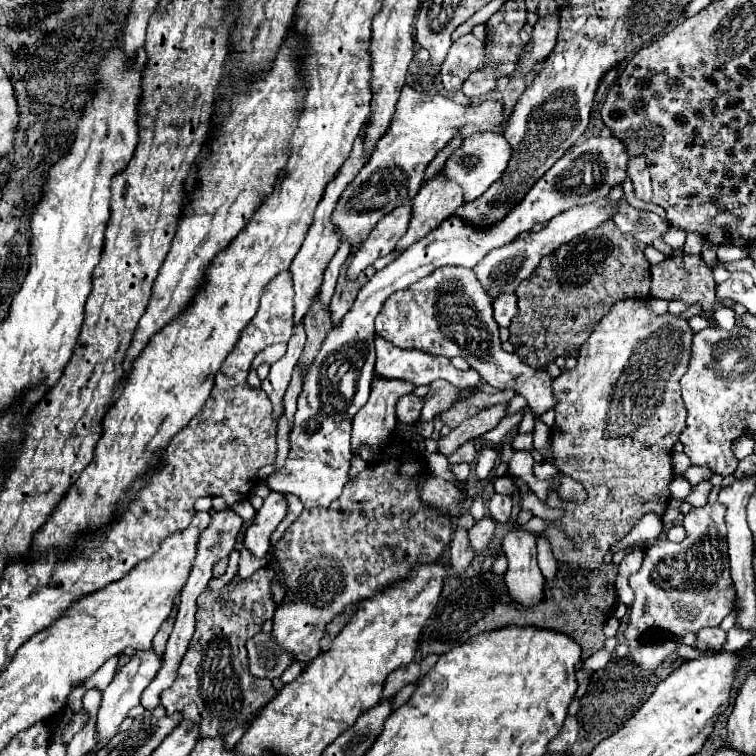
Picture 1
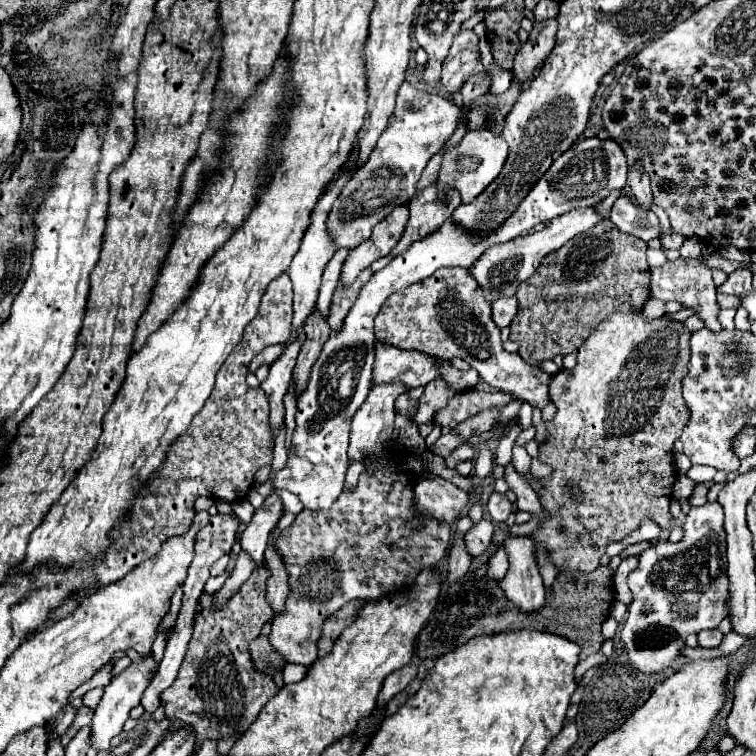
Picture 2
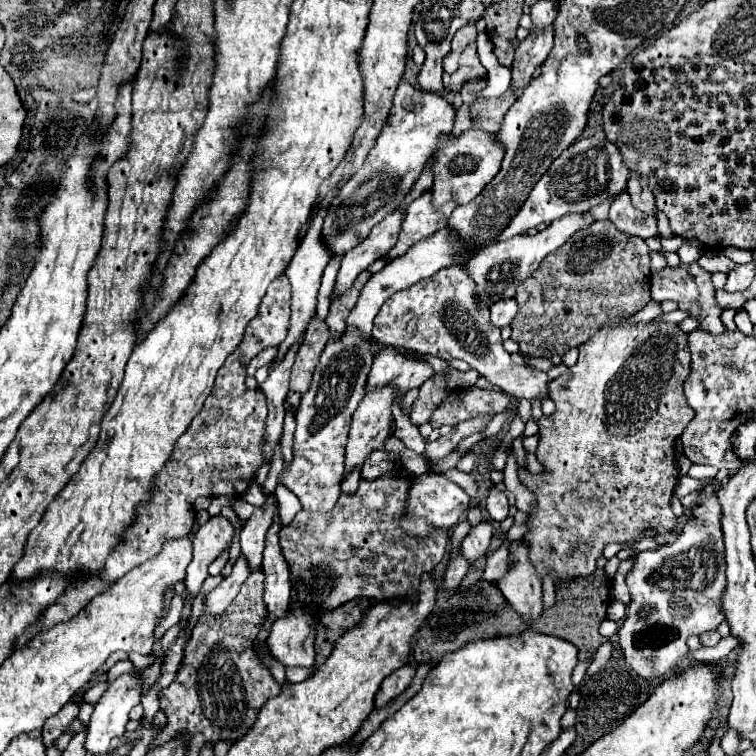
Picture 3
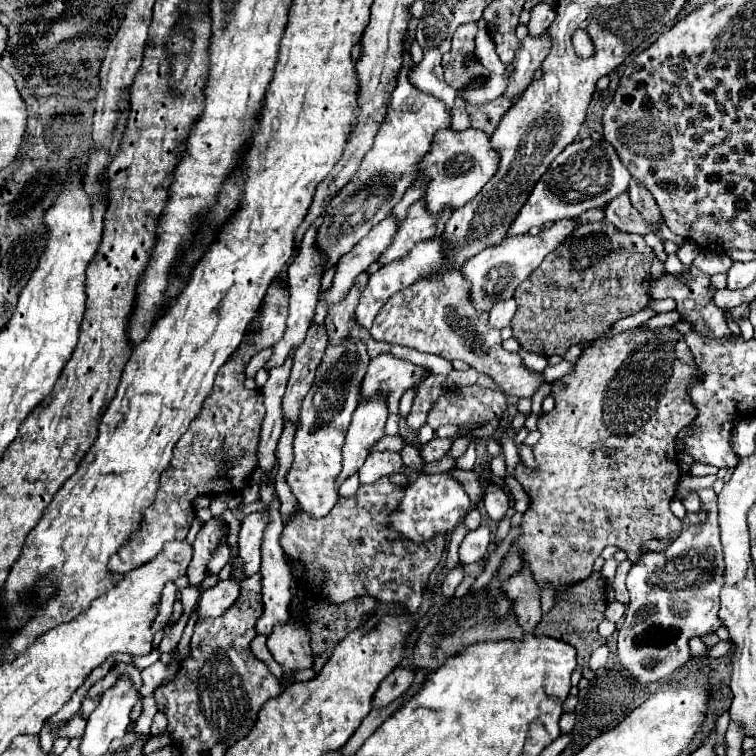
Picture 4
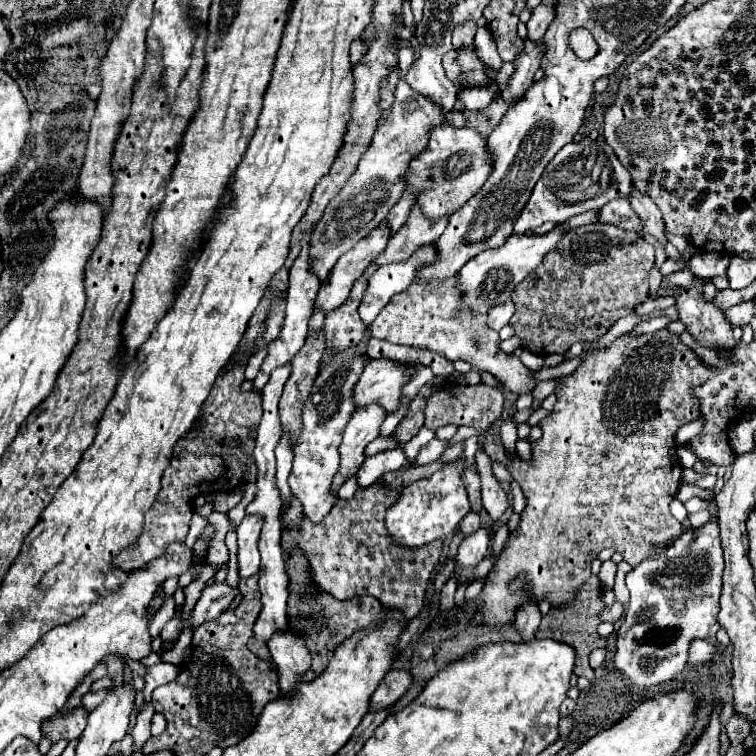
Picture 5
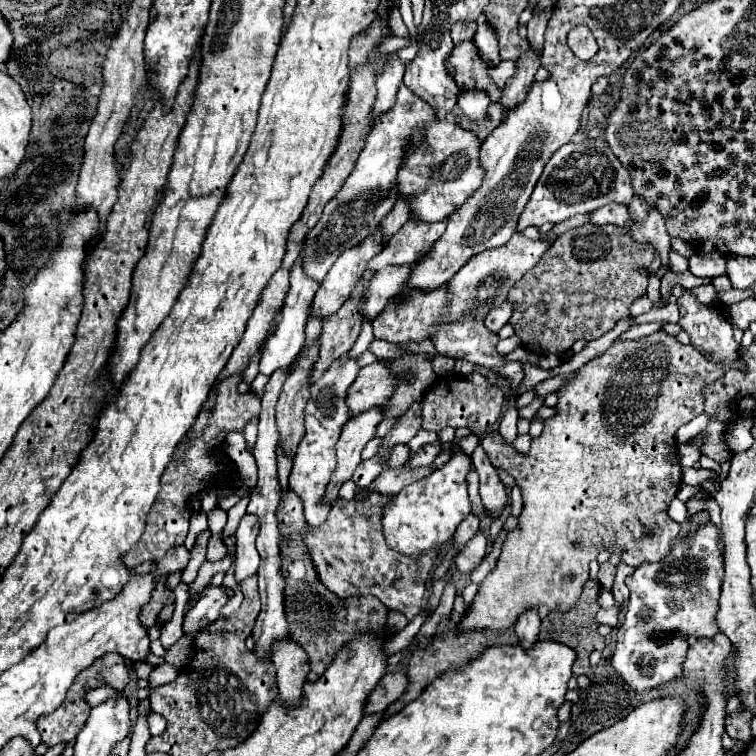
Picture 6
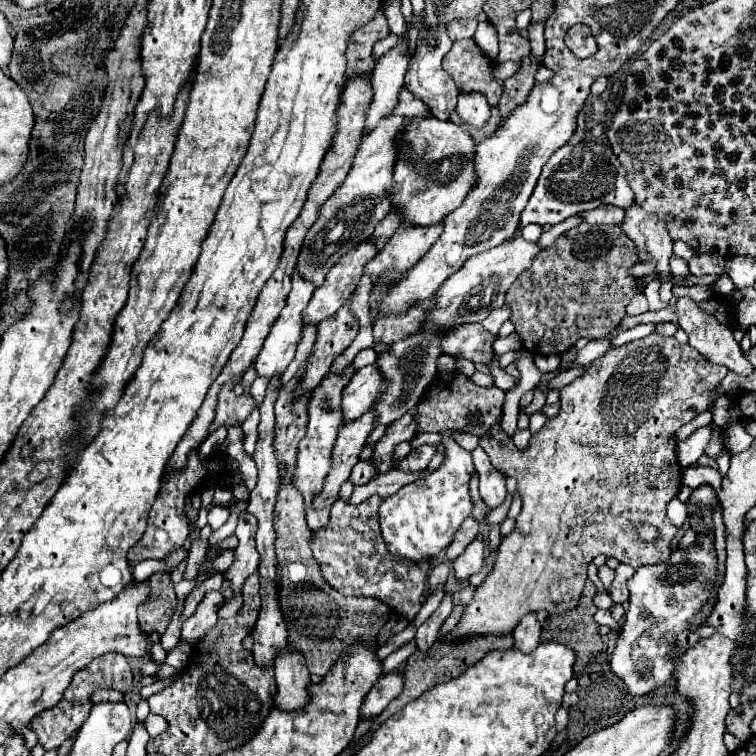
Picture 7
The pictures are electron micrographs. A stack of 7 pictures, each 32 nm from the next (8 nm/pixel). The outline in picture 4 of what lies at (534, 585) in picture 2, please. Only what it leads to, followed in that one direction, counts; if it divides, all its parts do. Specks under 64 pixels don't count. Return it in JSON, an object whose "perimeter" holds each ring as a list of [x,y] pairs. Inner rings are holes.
{"perimeter":[[[522,566],[516,574],[502,580],[504,594],[512,600],[512,610],[516,612],[524,632],[532,632],[542,618],[540,610],[540,588],[528,566]]]}

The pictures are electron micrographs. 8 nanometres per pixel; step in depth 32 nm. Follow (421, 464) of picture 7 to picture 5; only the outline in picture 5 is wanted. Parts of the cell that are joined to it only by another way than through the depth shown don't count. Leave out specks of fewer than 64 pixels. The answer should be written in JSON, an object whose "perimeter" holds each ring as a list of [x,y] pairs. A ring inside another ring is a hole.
{"perimeter":[[[434,438],[432,442],[428,442],[426,446],[420,448],[420,454],[418,454],[416,464],[430,464],[430,462],[436,462],[436,460],[442,456],[442,452],[448,448],[448,444],[450,444],[450,442],[446,442],[446,440]]]}

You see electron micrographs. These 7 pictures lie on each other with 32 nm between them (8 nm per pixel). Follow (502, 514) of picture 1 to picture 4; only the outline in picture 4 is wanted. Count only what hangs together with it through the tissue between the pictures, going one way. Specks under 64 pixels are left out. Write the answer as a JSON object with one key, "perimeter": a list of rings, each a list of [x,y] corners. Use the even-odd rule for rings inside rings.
{"perimeter":[[[490,480],[488,486],[486,486],[484,506],[486,506],[488,516],[490,516],[492,520],[496,520],[496,522],[500,522],[500,520],[506,516],[508,508],[510,508],[510,500],[508,500],[506,492],[504,492],[502,488],[498,488],[492,480]]]}

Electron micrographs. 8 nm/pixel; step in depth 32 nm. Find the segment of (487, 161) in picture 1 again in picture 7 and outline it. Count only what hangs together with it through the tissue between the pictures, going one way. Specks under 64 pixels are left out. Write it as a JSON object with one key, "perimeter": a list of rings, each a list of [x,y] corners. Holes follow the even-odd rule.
{"perimeter":[[[432,116],[408,126],[404,138],[400,138],[400,158],[392,186],[392,206],[402,208],[404,224],[438,224],[456,210],[478,184],[474,156],[472,136],[454,122],[440,122]]]}

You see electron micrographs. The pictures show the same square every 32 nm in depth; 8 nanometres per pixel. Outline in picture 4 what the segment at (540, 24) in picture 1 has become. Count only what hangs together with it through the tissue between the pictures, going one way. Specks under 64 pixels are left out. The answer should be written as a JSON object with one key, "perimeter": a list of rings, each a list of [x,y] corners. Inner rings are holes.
{"perimeter":[[[548,32],[542,36],[526,36],[522,40],[520,48],[516,50],[516,58],[512,64],[514,70],[510,74],[510,82],[508,82],[504,96],[516,98],[526,90],[526,86],[534,78],[534,72],[540,68],[546,54],[550,52],[550,48],[552,48],[552,40]]]}

